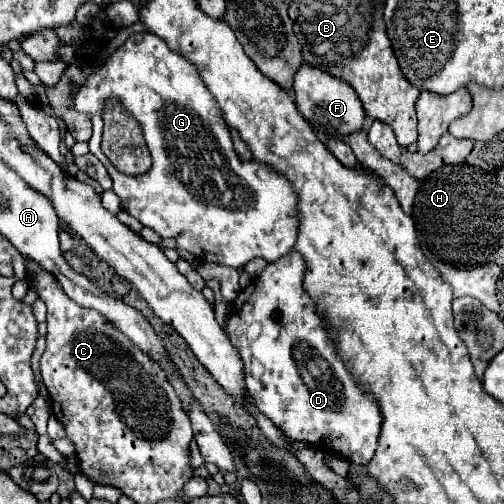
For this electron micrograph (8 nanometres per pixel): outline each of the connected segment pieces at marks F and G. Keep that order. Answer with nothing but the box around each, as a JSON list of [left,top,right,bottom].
[[294,63,366,141],[74,33,300,269]]

